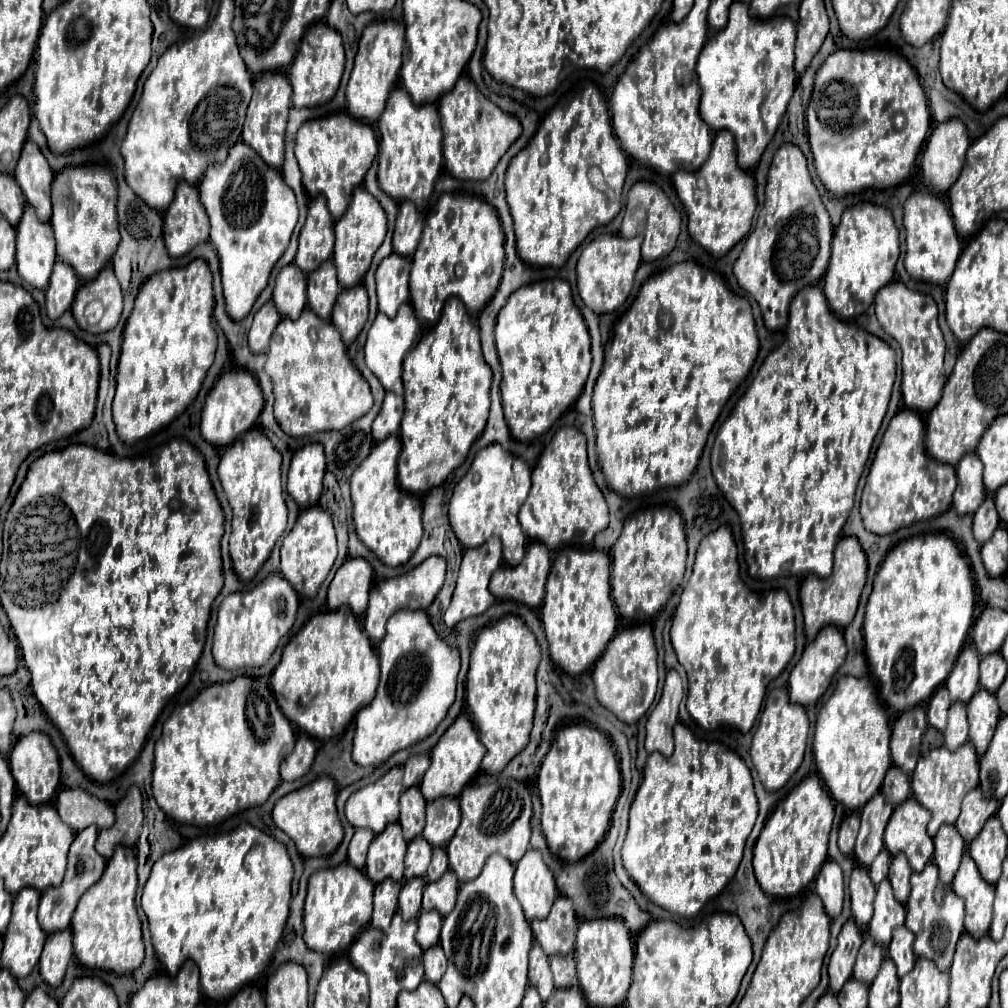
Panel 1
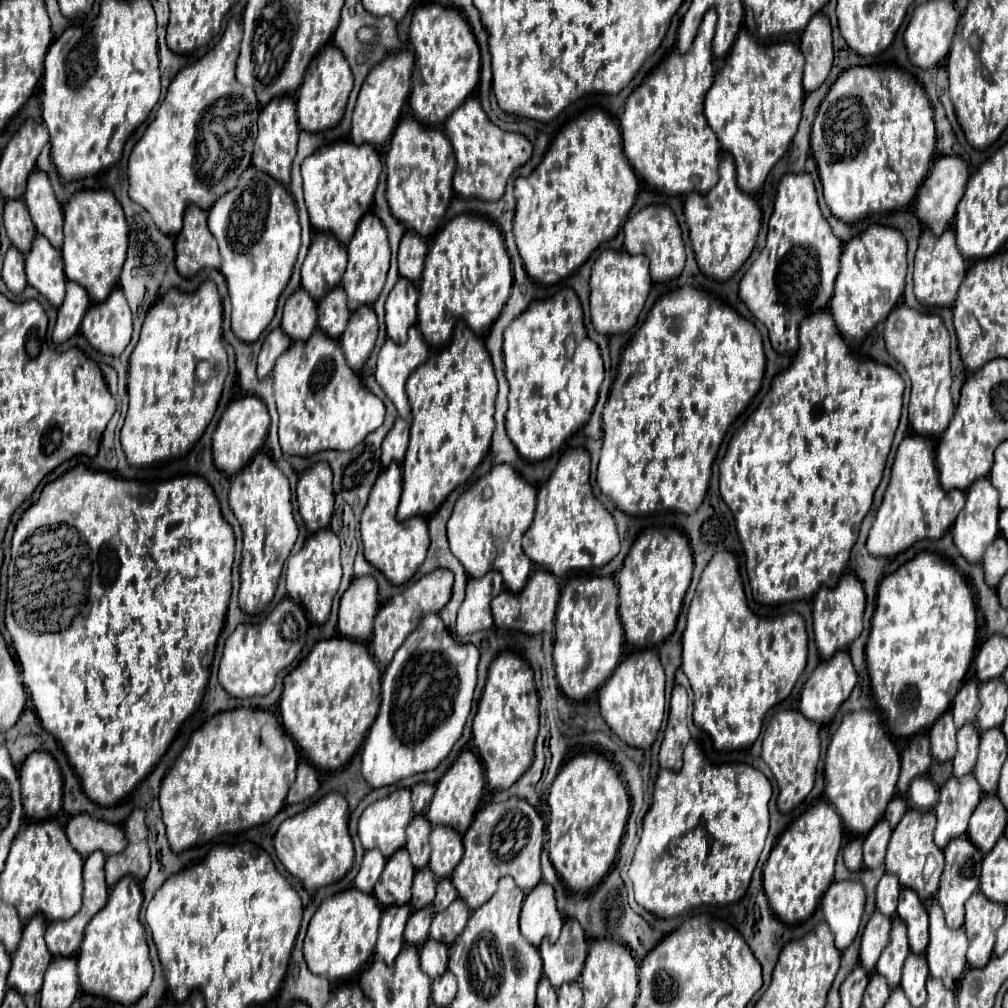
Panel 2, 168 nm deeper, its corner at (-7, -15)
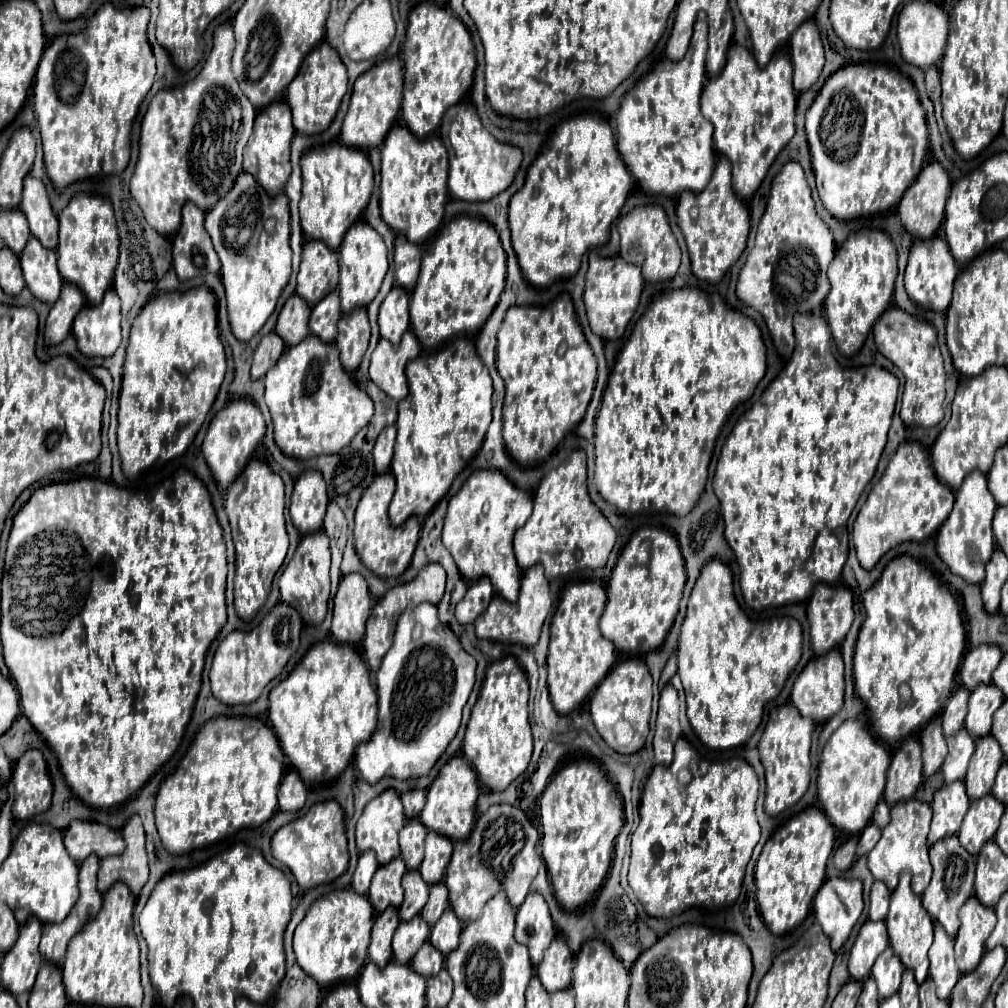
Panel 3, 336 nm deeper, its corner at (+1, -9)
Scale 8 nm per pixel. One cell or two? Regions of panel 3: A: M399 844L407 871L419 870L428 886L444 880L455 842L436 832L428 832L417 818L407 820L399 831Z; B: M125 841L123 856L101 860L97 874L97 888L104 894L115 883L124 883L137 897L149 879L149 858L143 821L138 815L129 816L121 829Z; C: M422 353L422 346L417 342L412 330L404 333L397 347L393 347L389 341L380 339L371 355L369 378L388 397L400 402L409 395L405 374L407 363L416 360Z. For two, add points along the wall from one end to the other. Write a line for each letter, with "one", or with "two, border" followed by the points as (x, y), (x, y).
A: two, border (428, 832), (424, 837), (424, 855), (419, 864), (419, 869)
B: one
C: one

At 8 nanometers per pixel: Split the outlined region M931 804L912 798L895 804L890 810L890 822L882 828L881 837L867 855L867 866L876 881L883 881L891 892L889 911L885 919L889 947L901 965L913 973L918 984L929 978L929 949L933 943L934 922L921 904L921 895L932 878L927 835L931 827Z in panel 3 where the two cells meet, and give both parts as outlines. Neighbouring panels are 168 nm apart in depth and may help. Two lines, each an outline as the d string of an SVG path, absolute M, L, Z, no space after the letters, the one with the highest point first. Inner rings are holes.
M912 798L895 804L890 810L890 822L882 828L881 837L867 855L867 866L876 881L883 881L890 892L896 889L901 874L909 872L913 893L921 896L932 878L927 835L931 827L931 804Z
M909 872L901 874L899 883L891 892L889 911L885 919L889 937L889 947L900 959L901 965L913 973L918 984L924 984L929 978L929 949L933 943L934 922L921 904L921 896L913 893Z

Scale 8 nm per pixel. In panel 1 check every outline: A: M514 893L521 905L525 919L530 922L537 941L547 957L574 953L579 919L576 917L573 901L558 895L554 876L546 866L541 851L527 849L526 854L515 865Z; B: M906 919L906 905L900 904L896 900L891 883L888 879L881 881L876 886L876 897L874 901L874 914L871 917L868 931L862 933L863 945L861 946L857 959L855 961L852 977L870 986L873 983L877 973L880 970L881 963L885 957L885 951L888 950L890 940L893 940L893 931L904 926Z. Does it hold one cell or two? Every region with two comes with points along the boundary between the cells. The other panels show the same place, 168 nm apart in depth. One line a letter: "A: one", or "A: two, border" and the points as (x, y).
A: two, border (558, 895), (553, 900), (548, 913), (541, 919), (533, 920), (530, 923)
B: two, border (868, 931), (872, 939), (884, 951)

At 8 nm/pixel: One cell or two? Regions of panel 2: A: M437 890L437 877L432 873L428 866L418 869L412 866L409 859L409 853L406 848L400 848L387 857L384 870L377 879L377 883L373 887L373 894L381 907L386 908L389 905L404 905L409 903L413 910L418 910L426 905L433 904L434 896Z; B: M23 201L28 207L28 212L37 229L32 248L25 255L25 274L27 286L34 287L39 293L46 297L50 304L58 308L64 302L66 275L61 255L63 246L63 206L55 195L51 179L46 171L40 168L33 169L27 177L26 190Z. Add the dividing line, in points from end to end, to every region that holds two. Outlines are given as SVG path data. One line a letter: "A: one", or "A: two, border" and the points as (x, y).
A: two, border (416, 870), (411, 882), (409, 902)
B: two, border (37, 232), (39, 231), (55, 248), (60, 250)

